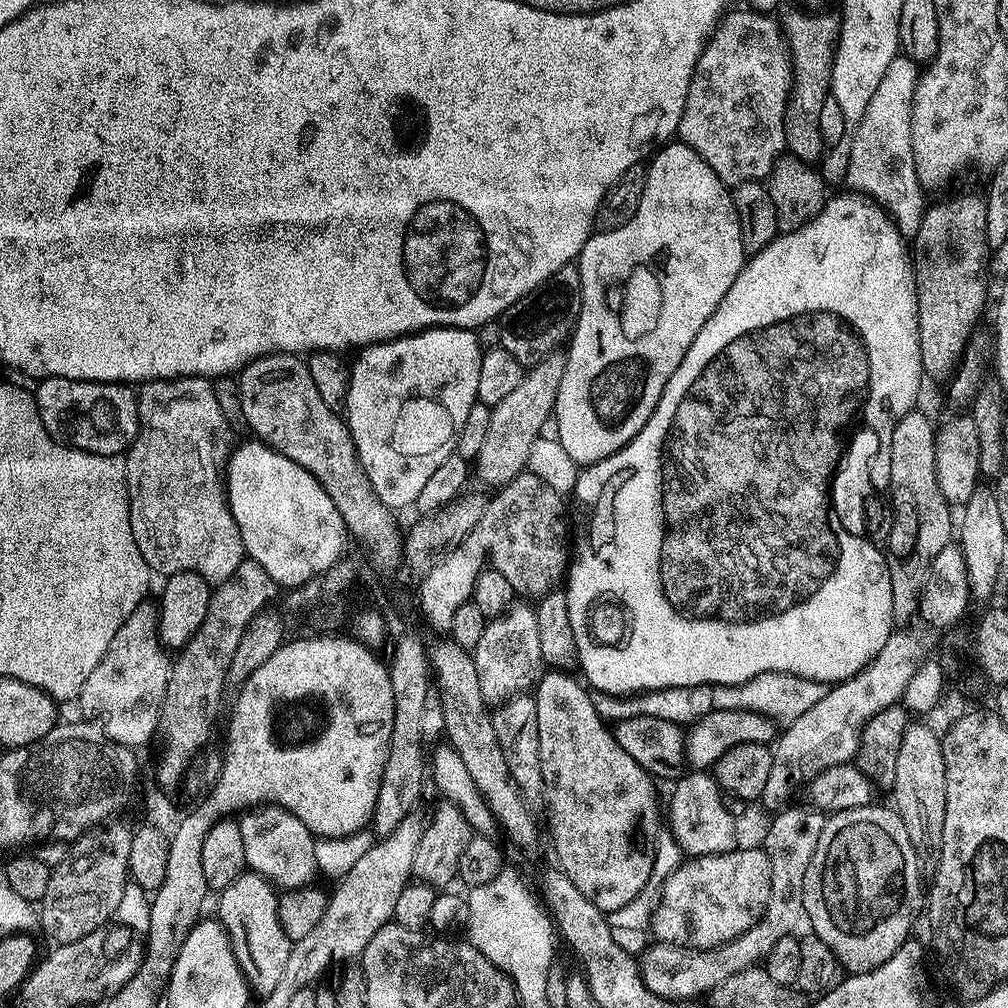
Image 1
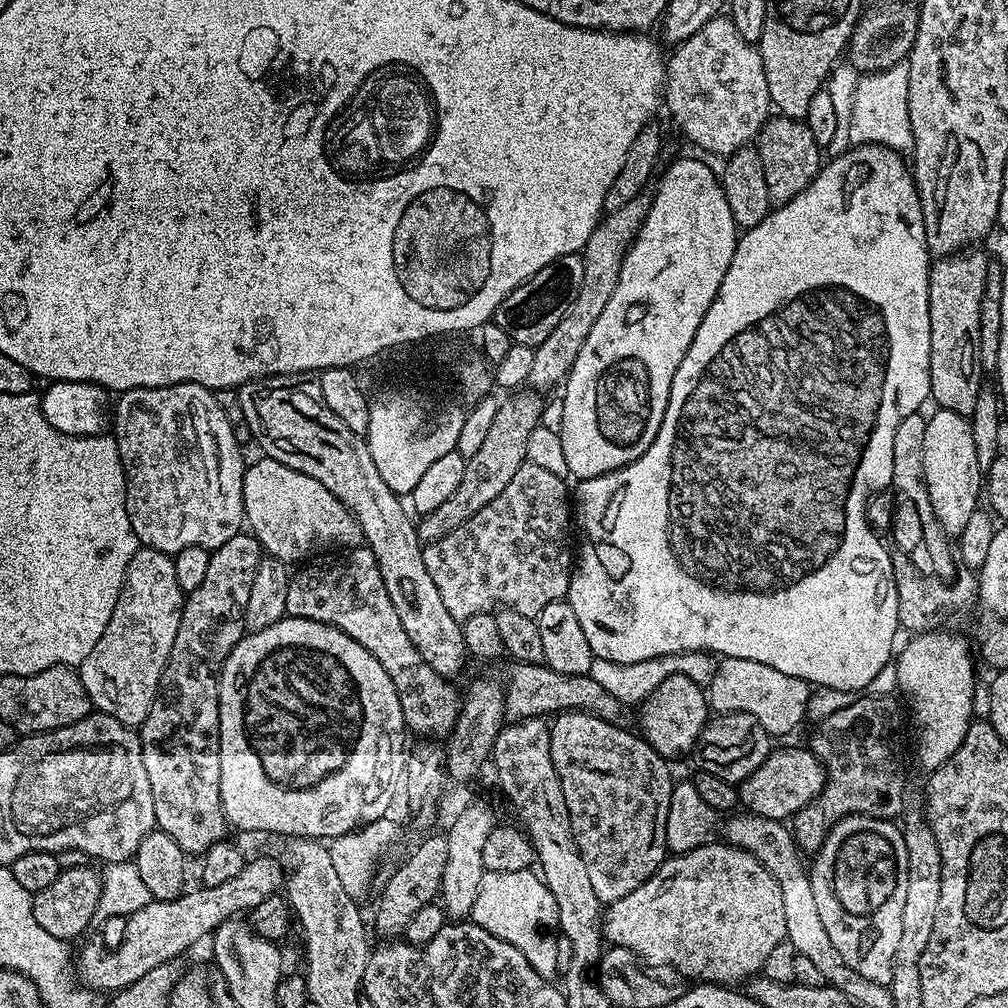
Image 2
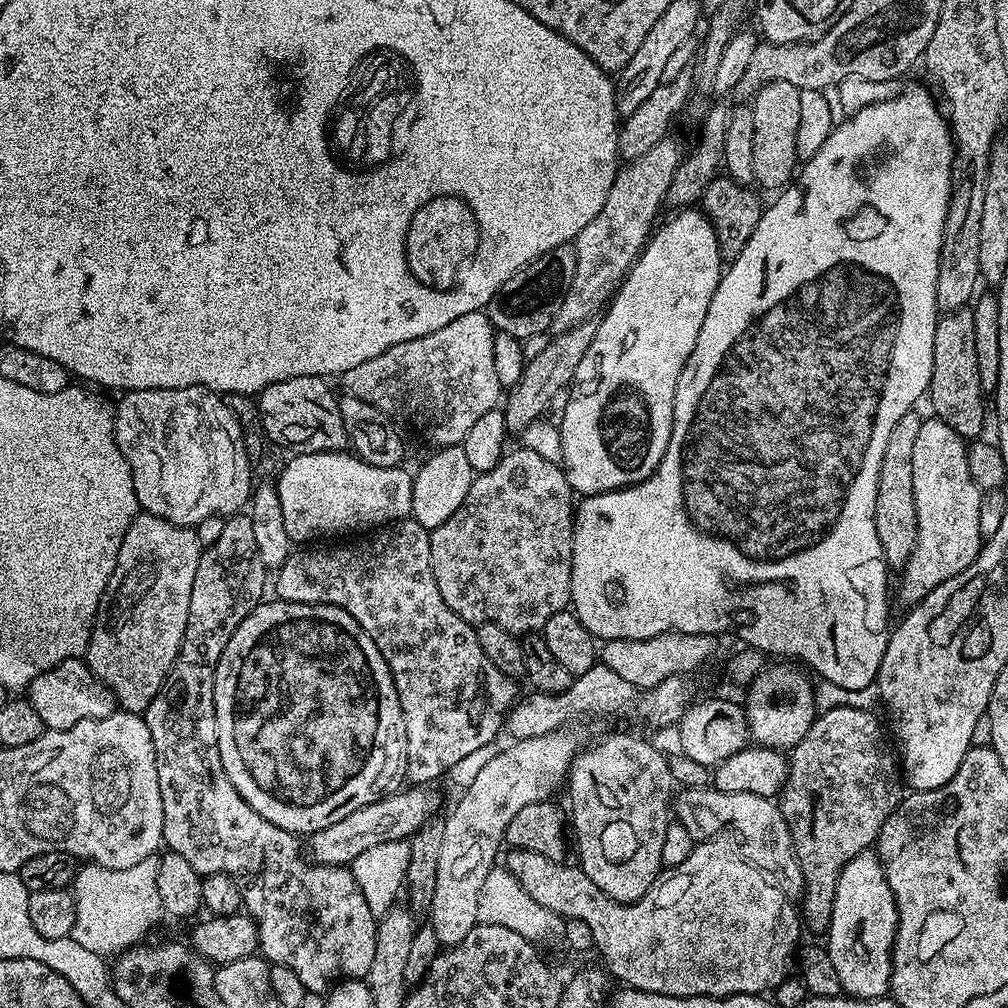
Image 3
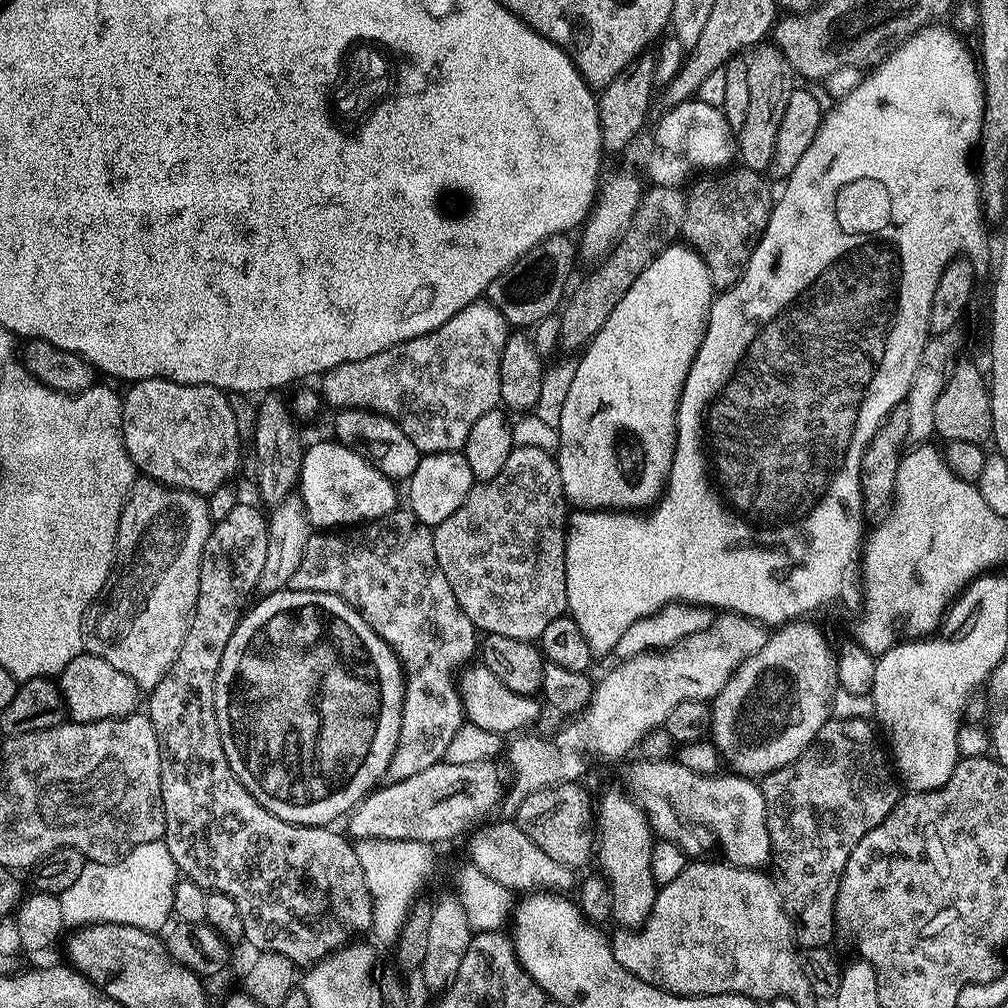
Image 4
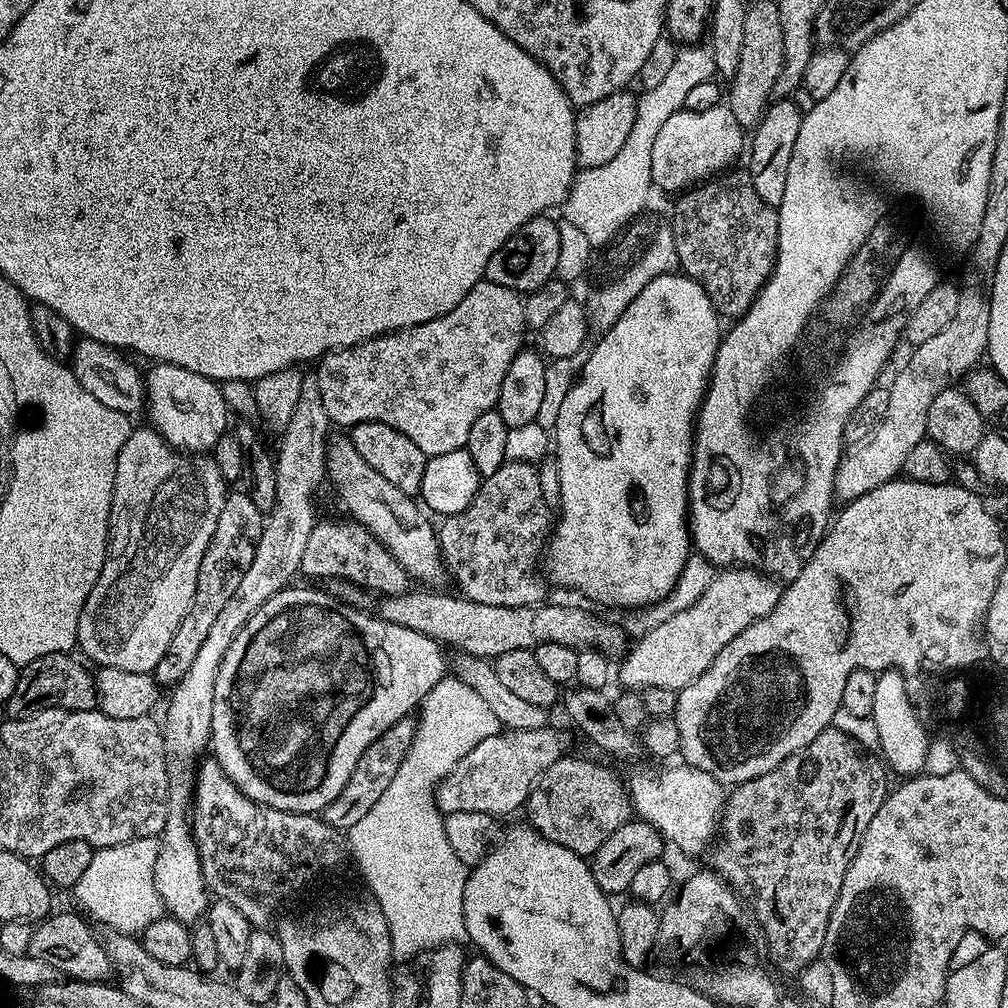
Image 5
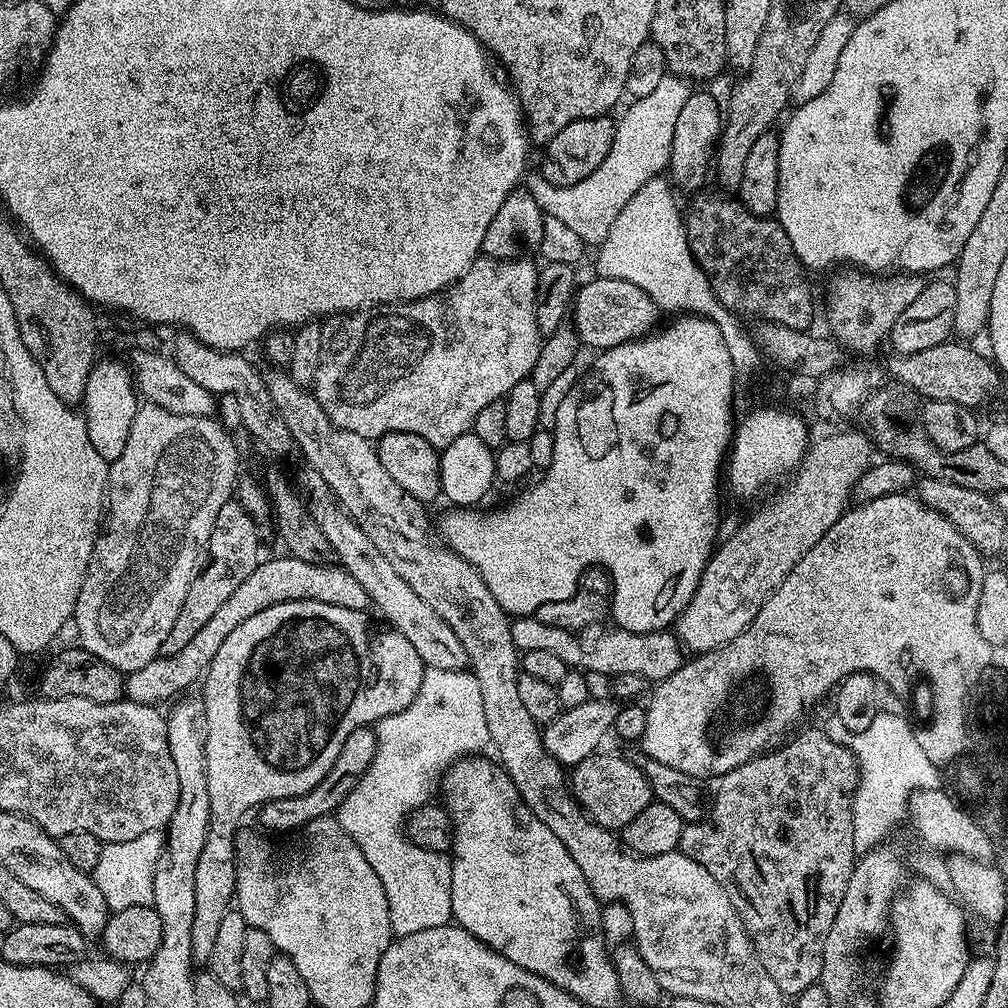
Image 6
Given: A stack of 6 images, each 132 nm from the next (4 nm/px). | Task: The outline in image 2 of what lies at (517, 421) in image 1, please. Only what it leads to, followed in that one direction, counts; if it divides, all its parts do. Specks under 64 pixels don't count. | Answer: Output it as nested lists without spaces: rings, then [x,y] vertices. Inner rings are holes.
[[[641,194],[630,198],[626,206],[618,206],[618,210],[607,213],[590,234],[582,250],[582,290],[578,290],[578,298],[570,306],[570,310],[562,314],[562,322],[558,322],[558,326],[550,330],[550,335],[534,349],[534,363],[530,366],[528,379],[528,384],[533,389],[552,388],[555,384],[557,387],[568,379],[568,372],[578,358],[578,350],[582,350],[582,342],[586,342],[586,334],[590,334],[594,322],[598,322],[598,317],[602,315],[606,302],[610,302],[610,294],[614,294],[624,256],[635,240],[651,205],[651,195]]]

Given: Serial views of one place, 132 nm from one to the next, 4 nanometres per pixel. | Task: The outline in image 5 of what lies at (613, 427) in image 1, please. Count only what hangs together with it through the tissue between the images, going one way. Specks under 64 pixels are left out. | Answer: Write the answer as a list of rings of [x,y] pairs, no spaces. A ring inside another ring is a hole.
[[[669,274],[667,276],[659,276],[654,278],[645,286],[639,294],[634,298],[634,302],[630,302],[630,306],[626,306],[626,310],[618,318],[618,322],[614,323],[608,332],[601,335],[596,340],[597,344],[591,345],[591,352],[589,354],[589,361],[586,362],[584,368],[581,370],[579,380],[563,399],[562,410],[558,413],[558,420],[554,429],[554,455],[558,462],[558,474],[560,475],[560,507],[558,509],[558,515],[560,515],[560,521],[555,521],[554,527],[550,532],[550,539],[547,541],[548,553],[544,556],[544,568],[548,571],[547,579],[553,580],[556,584],[569,584],[572,588],[577,588],[584,596],[589,596],[592,600],[597,600],[600,604],[613,604],[616,608],[624,608],[623,610],[639,610],[647,608],[650,604],[658,604],[661,600],[664,600],[674,590],[678,578],[682,574],[682,570],[686,566],[688,557],[690,555],[690,509],[688,507],[688,482],[690,479],[690,469],[692,467],[692,446],[694,443],[694,425],[696,417],[700,411],[700,405],[704,402],[704,394],[708,391],[708,382],[712,379],[712,364],[716,360],[716,351],[720,345],[722,339],[722,323],[721,317],[717,315],[714,305],[711,304],[710,298],[707,297],[706,290],[703,286],[697,282],[697,280],[691,280],[689,276],[683,274]]]

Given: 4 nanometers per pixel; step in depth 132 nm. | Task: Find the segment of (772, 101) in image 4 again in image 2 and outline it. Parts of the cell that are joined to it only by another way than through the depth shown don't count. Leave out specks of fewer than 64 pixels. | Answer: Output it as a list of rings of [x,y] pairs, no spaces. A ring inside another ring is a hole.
[[[776,114],[764,123],[758,137],[758,151],[762,158],[762,171],[766,173],[766,190],[776,206],[802,194],[822,167],[822,150],[818,142],[814,142],[814,134],[810,134],[807,123],[791,120],[789,116]]]

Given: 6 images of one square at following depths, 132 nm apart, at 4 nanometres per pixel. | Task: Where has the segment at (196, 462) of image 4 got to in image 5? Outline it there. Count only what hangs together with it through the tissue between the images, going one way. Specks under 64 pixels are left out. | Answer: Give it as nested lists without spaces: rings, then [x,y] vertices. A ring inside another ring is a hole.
[[[173,364],[151,365],[146,372],[146,413],[147,423],[155,428],[156,433],[164,439],[164,443],[181,454],[208,454],[222,437],[229,431],[228,416],[230,409],[224,400],[223,387],[217,381],[206,378],[202,374],[194,374],[194,370],[186,370]]]

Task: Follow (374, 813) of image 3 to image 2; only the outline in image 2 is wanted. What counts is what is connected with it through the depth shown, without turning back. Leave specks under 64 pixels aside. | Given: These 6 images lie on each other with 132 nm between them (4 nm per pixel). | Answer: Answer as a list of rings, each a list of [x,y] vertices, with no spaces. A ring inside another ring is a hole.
[[[260,856],[257,860],[249,859],[244,865],[242,874],[229,878],[218,886],[210,886],[209,888],[196,886],[193,892],[191,890],[185,891],[176,900],[152,899],[149,904],[142,906],[142,910],[134,910],[134,914],[130,914],[123,921],[124,937],[121,938],[120,945],[113,952],[98,953],[98,948],[94,944],[88,944],[81,952],[78,952],[78,979],[81,985],[95,988],[101,994],[115,994],[120,989],[138,982],[138,978],[142,978],[142,974],[150,974],[150,970],[154,970],[154,966],[162,966],[171,960],[180,960],[183,957],[183,952],[187,948],[194,947],[203,936],[204,939],[211,937],[219,924],[239,917],[243,913],[240,912],[243,908],[244,911],[251,910],[254,906],[266,902],[266,898],[277,895],[285,887],[285,865],[279,859],[276,860],[271,860],[268,856]]]

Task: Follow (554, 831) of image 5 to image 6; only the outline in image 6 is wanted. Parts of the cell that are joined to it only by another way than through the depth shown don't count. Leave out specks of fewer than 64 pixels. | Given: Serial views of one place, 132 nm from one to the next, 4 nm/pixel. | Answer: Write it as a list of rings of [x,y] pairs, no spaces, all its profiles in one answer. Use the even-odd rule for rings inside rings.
[[[597,752],[573,765],[570,772],[572,797],[598,826],[621,830],[653,802],[652,787],[639,765],[616,754]]]

